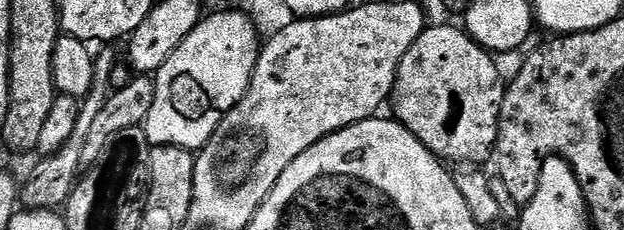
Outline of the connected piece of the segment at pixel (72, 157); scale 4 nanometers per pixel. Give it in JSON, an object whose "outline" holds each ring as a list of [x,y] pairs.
{"outline":[[[105,45],[100,50],[101,52],[99,50],[96,52],[93,60],[97,79],[80,104],[77,112],[77,124],[75,125],[75,132],[71,135],[71,140],[67,141],[63,149],[40,158],[40,162],[32,169],[26,183],[22,184],[19,199],[22,206],[28,210],[54,210],[64,206],[80,176],[83,147],[86,144],[88,134],[91,133],[91,124],[95,121],[95,117],[99,117],[99,109],[103,109],[103,105],[109,99],[111,94],[110,79],[114,69],[119,65],[119,59],[113,52],[112,46]]]}

